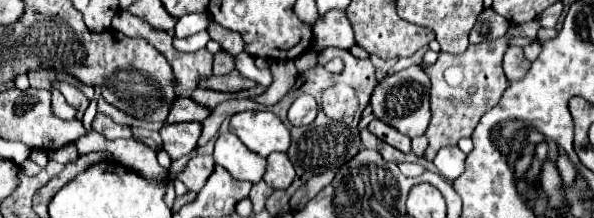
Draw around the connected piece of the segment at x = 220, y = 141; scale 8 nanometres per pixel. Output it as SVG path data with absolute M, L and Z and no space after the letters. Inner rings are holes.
M223 133L215 139L215 163L225 167L235 179L259 183L265 173L265 159L251 153L233 133Z

